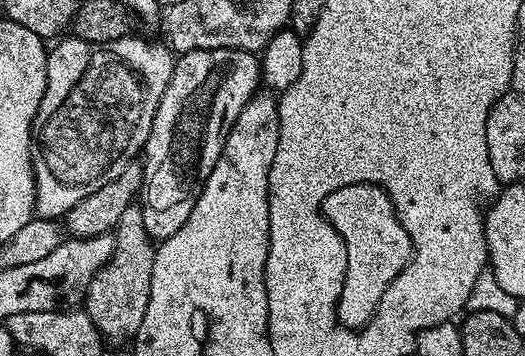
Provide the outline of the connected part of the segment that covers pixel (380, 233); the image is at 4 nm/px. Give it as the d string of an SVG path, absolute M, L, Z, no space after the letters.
M370 182L347 184L347 188L339 188L331 192L331 196L327 196L327 200L321 205L321 212L332 224L333 233L341 237L347 248L347 272L337 301L337 321L349 330L360 330L373 319L373 313L377 311L379 300L383 300L383 292L387 292L391 280L395 280L395 276L403 272L403 268L413 257L413 241L411 236L407 236L407 228L403 228L393 207L393 197L384 186L376 186Z

